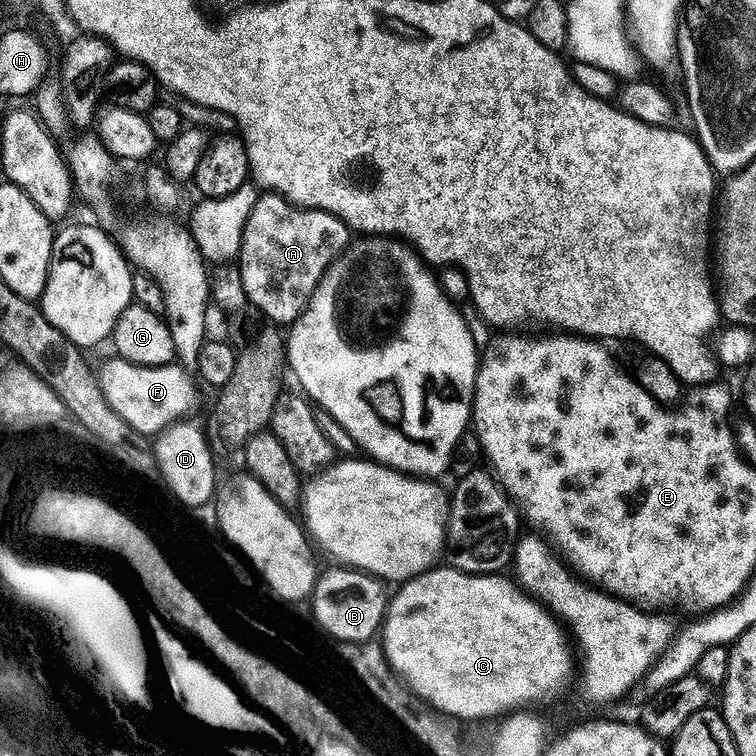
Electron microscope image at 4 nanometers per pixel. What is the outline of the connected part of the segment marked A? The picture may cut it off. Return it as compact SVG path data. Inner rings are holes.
M275 194L261 195L242 234L241 252L238 261L242 274L242 286L248 295L249 305L264 316L269 316L276 324L291 326L308 309L316 288L324 279L325 271L345 255L349 247L350 229L339 218L329 212L300 208L291 204L284 196Z

